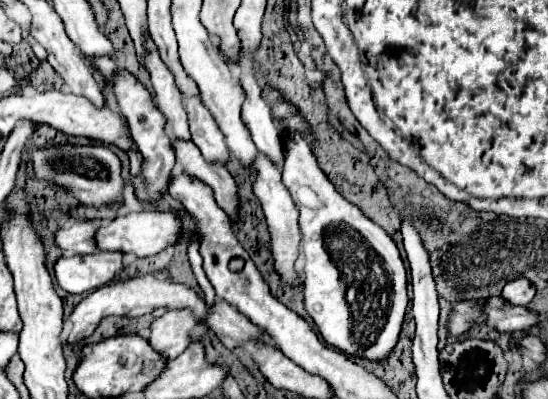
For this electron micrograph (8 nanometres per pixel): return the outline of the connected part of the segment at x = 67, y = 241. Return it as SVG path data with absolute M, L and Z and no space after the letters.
M73 220L55 234L55 242L65 254L95 254L99 250L95 240L97 230L99 224L95 220Z

